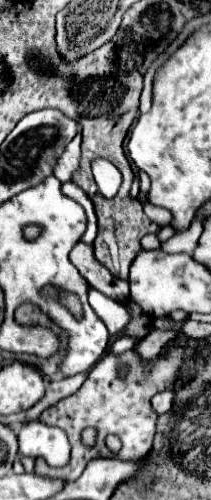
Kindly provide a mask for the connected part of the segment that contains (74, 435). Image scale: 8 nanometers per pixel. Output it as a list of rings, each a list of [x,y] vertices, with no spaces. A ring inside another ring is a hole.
[[[123,352],[121,356],[105,354],[93,366],[93,370],[89,370],[87,380],[83,382],[83,386],[75,394],[67,396],[65,400],[59,400],[55,406],[47,408],[39,416],[41,422],[45,422],[49,426],[59,426],[61,430],[67,432],[73,452],[71,452],[71,462],[63,468],[51,468],[49,464],[45,464],[45,460],[35,460],[35,474],[45,476],[45,478],[73,480],[81,474],[85,464],[93,458],[113,456],[119,460],[137,460],[137,458],[147,456],[149,448],[153,446],[155,422],[157,422],[157,414],[151,408],[151,398],[157,392],[171,390],[173,382],[175,382],[175,354],[171,354],[171,352],[161,356],[155,362],[153,370],[143,370],[141,358],[135,352]],[[119,366],[125,368],[125,376],[119,376]],[[85,428],[97,430],[97,440],[95,440],[95,446],[91,446],[91,448],[79,442],[79,432],[83,432]],[[107,434],[115,434],[121,438],[123,448],[117,454],[111,454],[105,448]]]

